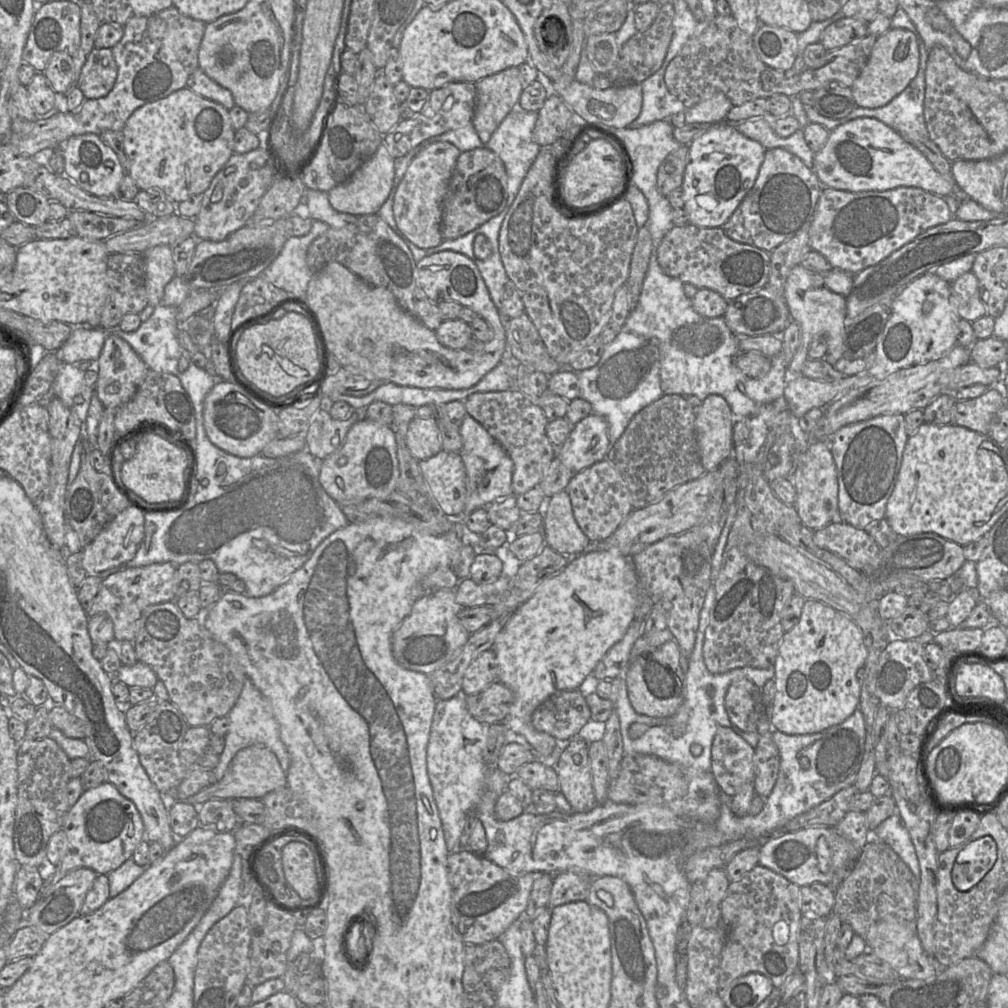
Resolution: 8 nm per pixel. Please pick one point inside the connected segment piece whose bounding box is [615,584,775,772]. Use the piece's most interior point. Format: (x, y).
(699, 717)

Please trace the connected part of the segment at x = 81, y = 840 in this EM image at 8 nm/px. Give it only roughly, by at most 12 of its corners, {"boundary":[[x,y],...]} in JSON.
{"boundary":[[110,782],[64,817],[62,878],[104,875],[145,839],[135,804]]}

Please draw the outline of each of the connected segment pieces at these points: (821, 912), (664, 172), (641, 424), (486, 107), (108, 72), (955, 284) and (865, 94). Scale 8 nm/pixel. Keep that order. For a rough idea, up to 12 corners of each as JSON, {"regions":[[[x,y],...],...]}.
{"regions":[[[814,882],[800,887],[805,917],[833,912],[835,889]],[[688,145],[662,161],[657,189],[667,197],[681,188],[688,162]],[[685,396],[635,414],[605,459],[634,509],[707,472]],[[509,67],[475,83],[472,125],[489,141],[518,106],[524,81]],[[93,48],[77,86],[85,99],[112,90],[112,48]],[[972,272],[951,283],[949,302],[971,323],[987,315]],[[879,36],[850,87],[856,106],[887,105],[916,77],[917,36]]]}

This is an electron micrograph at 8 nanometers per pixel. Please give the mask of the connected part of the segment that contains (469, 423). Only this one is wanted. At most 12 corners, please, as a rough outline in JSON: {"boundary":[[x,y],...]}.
{"boundary":[[468,413],[459,431],[466,471],[461,525],[512,494],[513,461]]}

